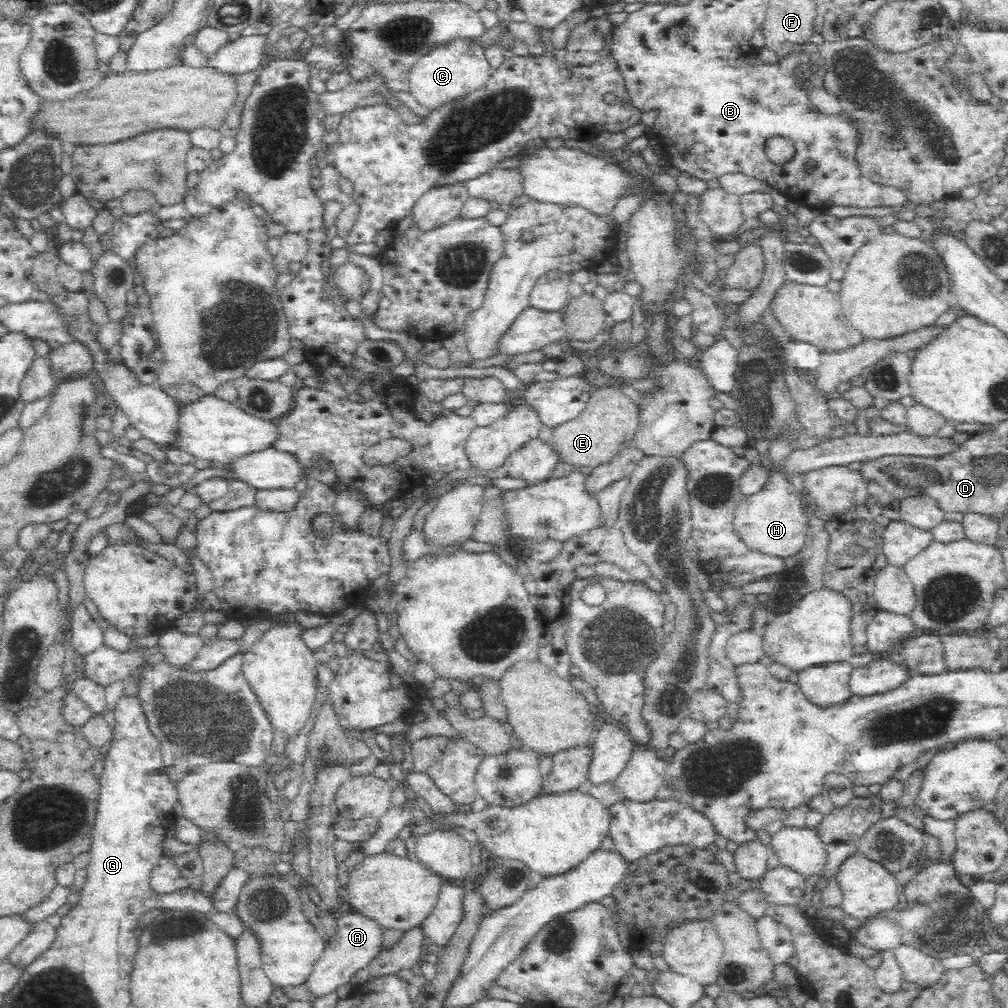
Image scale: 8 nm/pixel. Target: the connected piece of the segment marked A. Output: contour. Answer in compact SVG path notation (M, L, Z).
M352 912L340 914L337 918L336 932L328 940L323 955L320 957L314 973L307 980L307 988L315 995L328 994L338 986L348 983L352 976L367 968L367 966L380 956L384 946L384 928L378 919L373 919L363 914Z

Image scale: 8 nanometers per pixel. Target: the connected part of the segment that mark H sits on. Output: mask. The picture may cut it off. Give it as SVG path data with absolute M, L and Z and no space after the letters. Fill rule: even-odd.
M772 475L766 488L754 496L746 496L737 506L733 526L746 546L756 554L786 558L804 546L806 517L797 498L795 485L786 477Z

